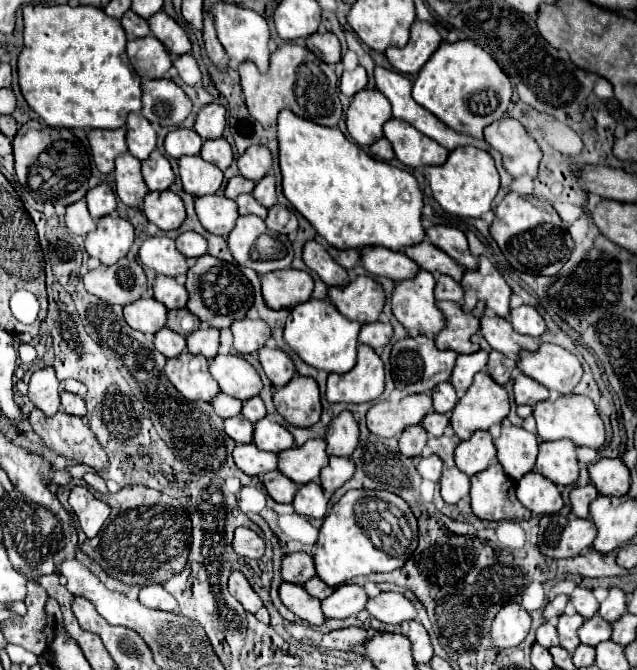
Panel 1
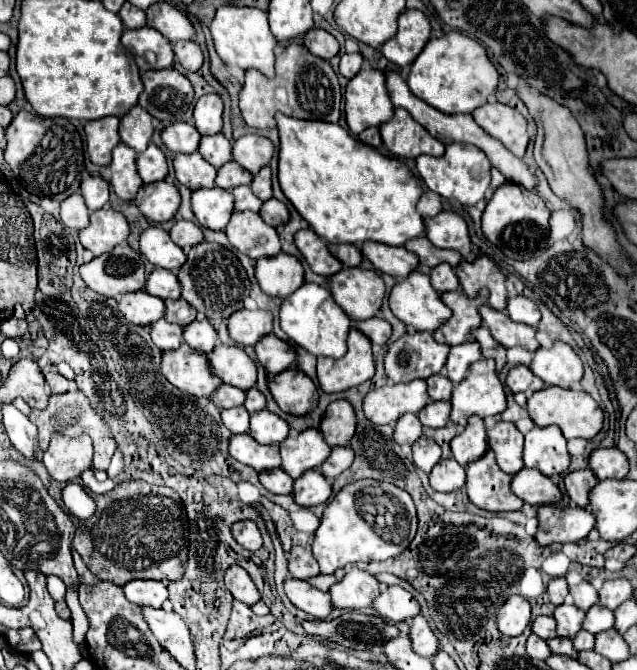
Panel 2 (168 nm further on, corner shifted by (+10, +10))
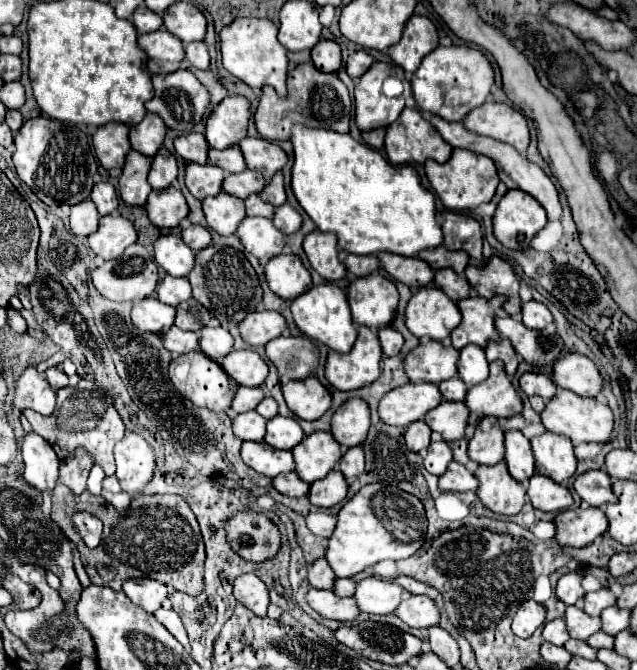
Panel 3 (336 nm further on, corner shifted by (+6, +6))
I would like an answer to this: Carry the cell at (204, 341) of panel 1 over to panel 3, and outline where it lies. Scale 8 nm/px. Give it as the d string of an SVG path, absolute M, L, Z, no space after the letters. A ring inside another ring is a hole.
M204 327L200 331L200 349L214 361L226 357L226 353L232 351L232 345L232 335L222 327Z

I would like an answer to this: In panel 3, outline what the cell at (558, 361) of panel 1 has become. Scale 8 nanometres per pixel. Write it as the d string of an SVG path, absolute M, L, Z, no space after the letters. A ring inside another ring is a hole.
M566 353L554 363L552 381L562 389L574 391L580 397L600 395L604 383L594 361L578 353Z

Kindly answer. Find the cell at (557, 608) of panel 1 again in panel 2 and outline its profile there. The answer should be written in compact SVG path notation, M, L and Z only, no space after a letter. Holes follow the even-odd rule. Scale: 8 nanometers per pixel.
M556 577L548 583L548 595L550 595L550 603L552 605L560 605L564 603L564 595L568 593L568 585L564 581L564 577Z

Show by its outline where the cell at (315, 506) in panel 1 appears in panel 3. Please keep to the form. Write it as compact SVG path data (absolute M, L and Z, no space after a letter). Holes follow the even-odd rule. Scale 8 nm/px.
M332 471L328 477L318 479L310 485L310 503L316 507L332 507L340 503L348 493L348 483L340 471Z

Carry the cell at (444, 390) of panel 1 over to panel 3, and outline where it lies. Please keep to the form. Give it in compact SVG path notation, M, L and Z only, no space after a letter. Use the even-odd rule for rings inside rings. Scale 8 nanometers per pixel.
M458 377L442 381L438 387L440 387L440 391L442 391L442 395L444 395L446 401L464 401L464 397L468 393L468 387Z

